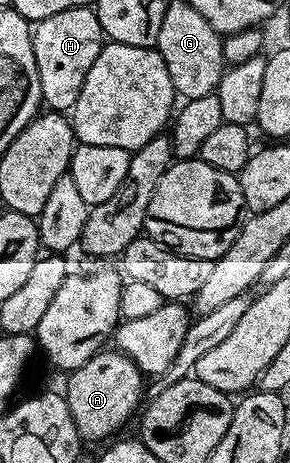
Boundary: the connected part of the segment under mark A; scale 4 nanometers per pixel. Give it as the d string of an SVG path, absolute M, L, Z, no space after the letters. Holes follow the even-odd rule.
M111 352L95 353L90 360L82 363L82 367L71 370L67 374L68 386L63 386L62 389L70 407L70 415L74 419L74 427L78 427L81 438L85 442L104 440L107 442L115 438L117 436L115 433L132 416L133 418L137 416L146 397L145 374L141 373L140 368L124 353ZM140 400L142 400L141 405ZM136 408L138 408L137 413ZM107 437L112 438L107 439Z

